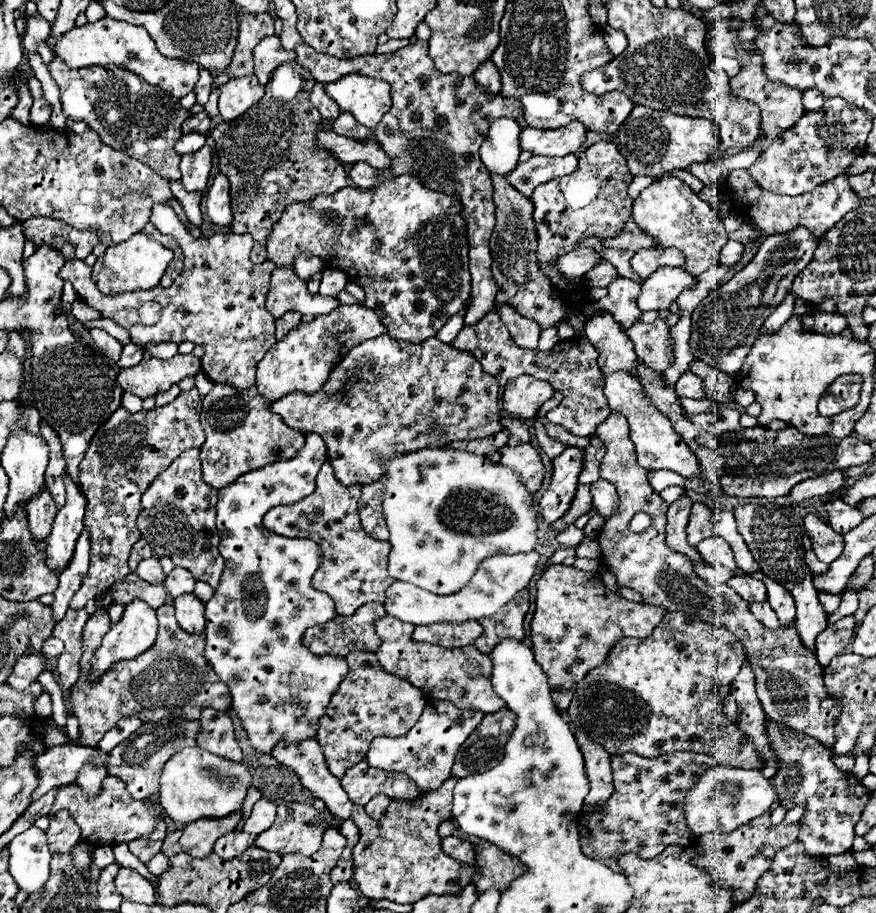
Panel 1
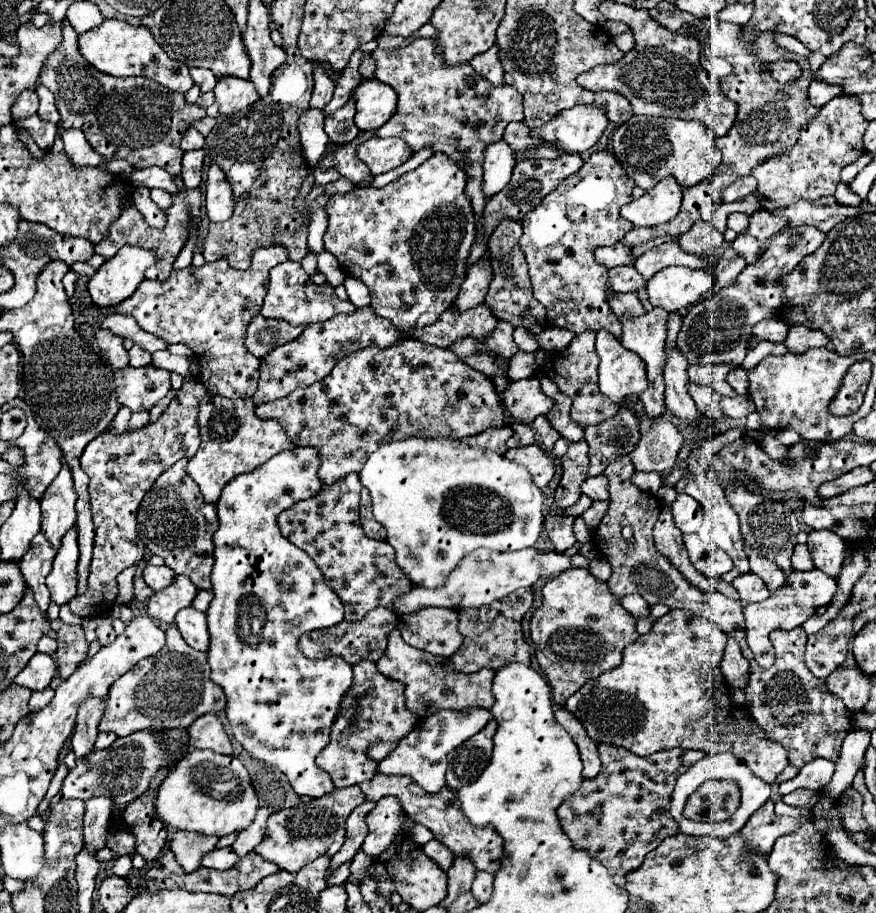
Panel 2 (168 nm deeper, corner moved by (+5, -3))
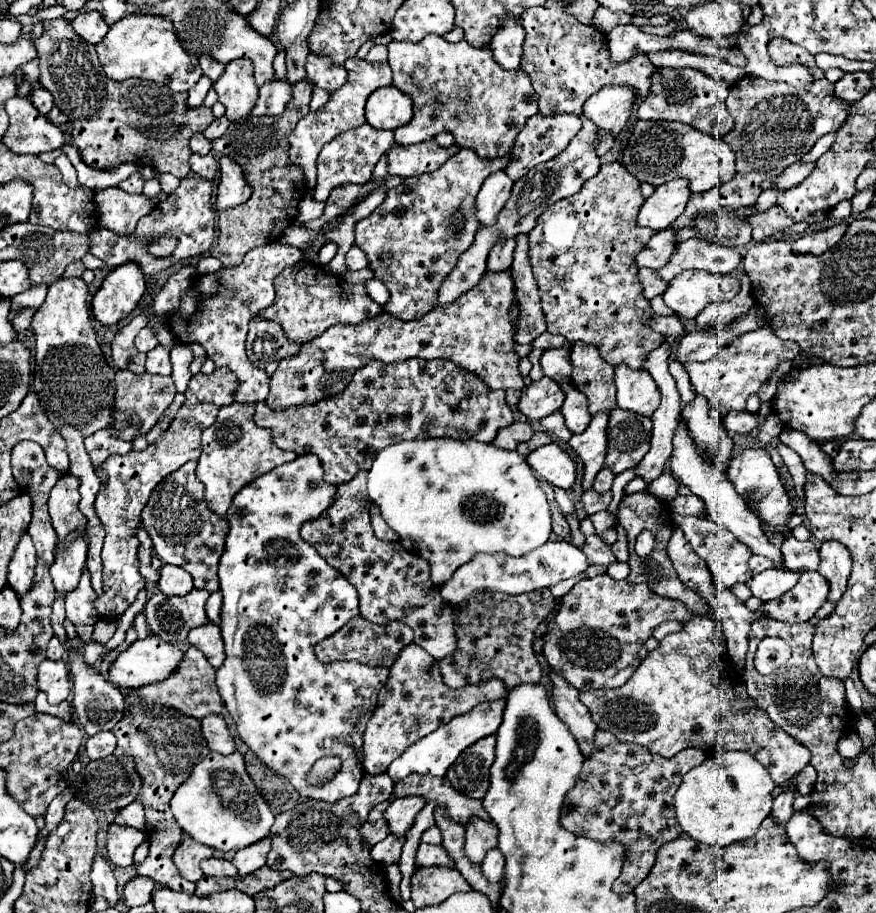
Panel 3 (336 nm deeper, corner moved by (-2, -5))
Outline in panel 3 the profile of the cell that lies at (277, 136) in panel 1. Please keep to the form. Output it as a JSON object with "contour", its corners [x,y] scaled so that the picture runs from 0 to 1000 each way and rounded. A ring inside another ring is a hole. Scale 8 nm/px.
{"contour":[[[348,85],[334,96],[334,107],[328,114],[323,127],[316,129],[282,129],[277,134],[268,134],[261,138],[259,147],[243,153],[243,164],[250,169],[259,169],[271,180],[277,182],[284,202],[289,204],[287,217],[277,226],[268,226],[264,230],[250,232],[250,261],[241,272],[241,280],[250,283],[257,294],[271,291],[277,287],[277,280],[291,269],[300,269],[305,265],[316,265],[323,252],[334,245],[339,237],[339,226],[348,215],[348,193],[341,182],[337,182],[328,171],[328,151],[334,145],[341,129],[346,129],[353,120],[357,92]]]}

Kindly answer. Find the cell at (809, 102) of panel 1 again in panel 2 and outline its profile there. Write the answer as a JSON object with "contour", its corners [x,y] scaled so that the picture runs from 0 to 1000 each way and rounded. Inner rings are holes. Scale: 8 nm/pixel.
{"contour":[[[927,88],[925,96],[922,96],[922,112],[932,118],[938,118],[945,110],[950,110],[952,105],[959,105],[961,96],[959,94],[950,94],[936,88]]]}

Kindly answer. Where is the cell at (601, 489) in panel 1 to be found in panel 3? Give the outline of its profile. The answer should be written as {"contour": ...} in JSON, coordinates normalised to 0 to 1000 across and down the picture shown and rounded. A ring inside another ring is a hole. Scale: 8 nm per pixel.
{"contour":[[[688,513],[688,515],[679,521],[679,526],[677,526],[677,535],[679,535],[684,541],[691,541],[691,539],[697,537],[697,528],[700,528],[700,524],[702,524],[702,519],[700,519],[697,515]]]}

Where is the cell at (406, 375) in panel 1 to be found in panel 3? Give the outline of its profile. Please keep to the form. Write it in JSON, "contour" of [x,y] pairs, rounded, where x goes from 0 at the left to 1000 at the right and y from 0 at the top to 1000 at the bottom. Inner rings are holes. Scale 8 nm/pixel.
{"contour":[[[424,394],[419,401],[405,407],[401,421],[385,434],[332,449],[309,449],[303,440],[293,442],[289,453],[289,462],[298,469],[307,469],[314,488],[321,493],[334,493],[337,497],[360,497],[366,504],[371,515],[373,530],[392,530],[403,526],[403,521],[412,515],[421,515],[428,497],[455,482],[481,482],[481,480],[519,480],[519,482],[545,482],[545,484],[563,484],[567,473],[581,464],[586,464],[586,451],[576,440],[574,427],[561,427],[554,418],[547,418],[547,412],[526,405],[517,396],[510,394],[465,394],[437,399],[433,394]]]}

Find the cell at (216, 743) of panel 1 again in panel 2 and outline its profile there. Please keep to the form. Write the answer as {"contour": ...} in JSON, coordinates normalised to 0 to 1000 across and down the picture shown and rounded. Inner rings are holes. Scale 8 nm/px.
{"contour":[[[247,782],[228,784],[217,797],[217,817],[228,821],[242,821],[249,826],[265,826],[263,808]]]}

